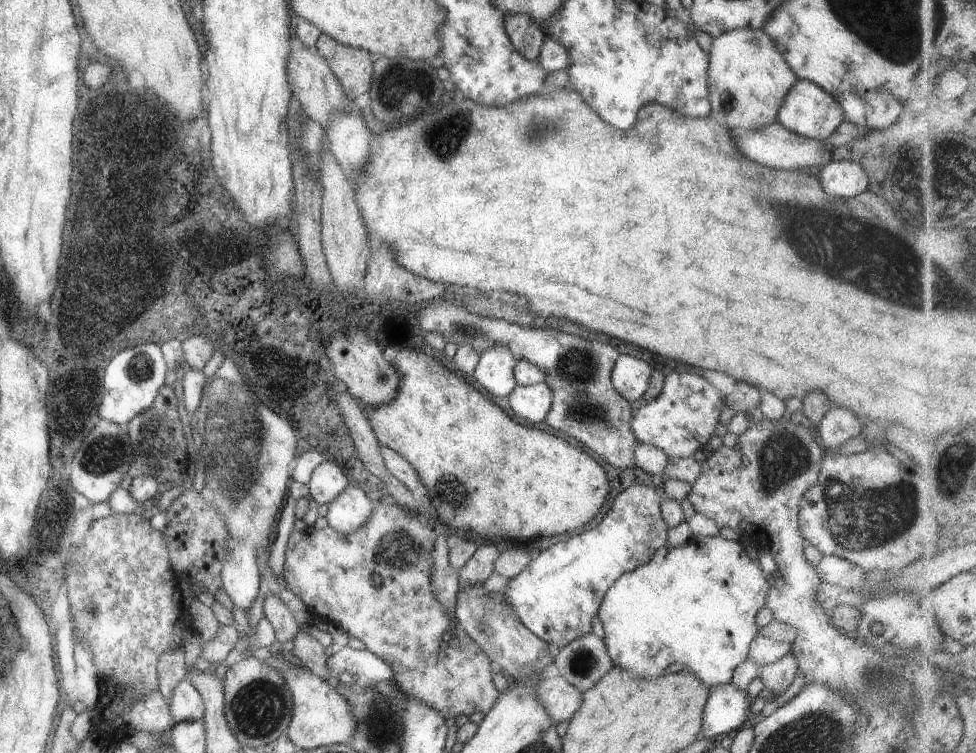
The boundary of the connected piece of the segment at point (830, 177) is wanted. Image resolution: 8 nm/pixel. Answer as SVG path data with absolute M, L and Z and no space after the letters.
M835 158L822 166L817 178L827 194L837 197L852 197L863 193L869 182L858 162Z

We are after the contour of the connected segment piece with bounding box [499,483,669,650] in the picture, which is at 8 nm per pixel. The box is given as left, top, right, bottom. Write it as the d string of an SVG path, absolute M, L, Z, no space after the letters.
M631 484L612 498L611 507L597 526L543 549L521 572L511 577L499 592L521 624L553 650L560 649L574 638L591 633L591 618L613 581L621 574L645 564L660 546L666 544L666 532L669 528L660 513L660 504L664 498L662 495L653 487Z

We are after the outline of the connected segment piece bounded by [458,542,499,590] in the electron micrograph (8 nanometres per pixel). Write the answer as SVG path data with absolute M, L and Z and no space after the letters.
M495 542L479 545L469 560L458 570L458 590L481 583L492 573L495 559L499 554Z

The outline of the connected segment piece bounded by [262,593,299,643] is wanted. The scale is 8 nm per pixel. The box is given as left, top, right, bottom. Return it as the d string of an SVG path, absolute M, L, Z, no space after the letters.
M271 593L267 594L262 602L262 613L269 624L273 626L277 641L283 643L285 640L292 640L298 631L299 624L278 596L273 596Z

